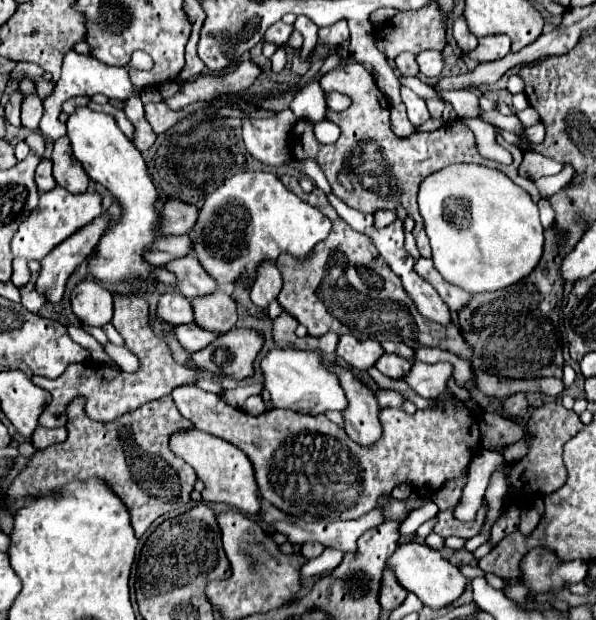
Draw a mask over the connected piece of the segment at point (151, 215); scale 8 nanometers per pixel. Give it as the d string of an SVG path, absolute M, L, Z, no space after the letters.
M76 106L76 110L66 120L68 138L74 158L84 166L86 174L108 188L112 196L122 206L122 220L108 234L102 236L96 256L90 260L90 270L96 280L106 284L132 284L134 278L152 278L154 266L146 264L142 254L150 248L150 242L158 238L158 192L146 172L144 158L140 150L122 134L114 116L104 112L94 112L88 106Z

